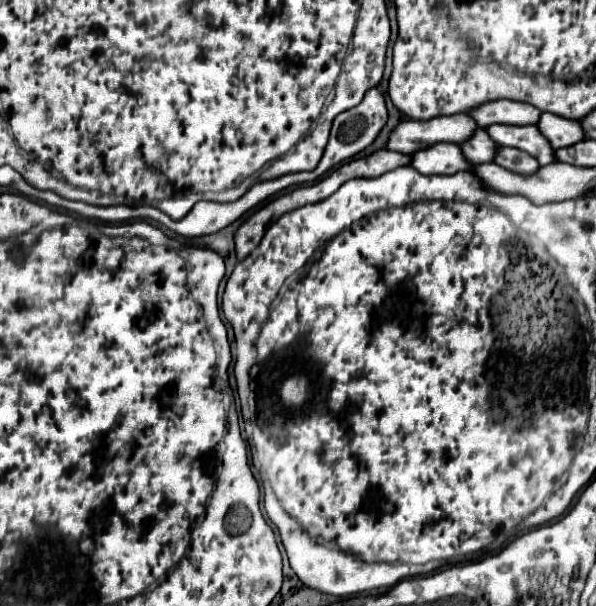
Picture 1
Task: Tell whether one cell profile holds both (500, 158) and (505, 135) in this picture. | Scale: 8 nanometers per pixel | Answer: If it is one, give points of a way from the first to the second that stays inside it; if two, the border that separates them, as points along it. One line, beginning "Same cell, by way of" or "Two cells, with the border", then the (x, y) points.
Two cells, with the border (497, 146), (507, 146), (523, 150), (530, 154), (530, 156), (534, 156), (540, 163), (540, 166)

